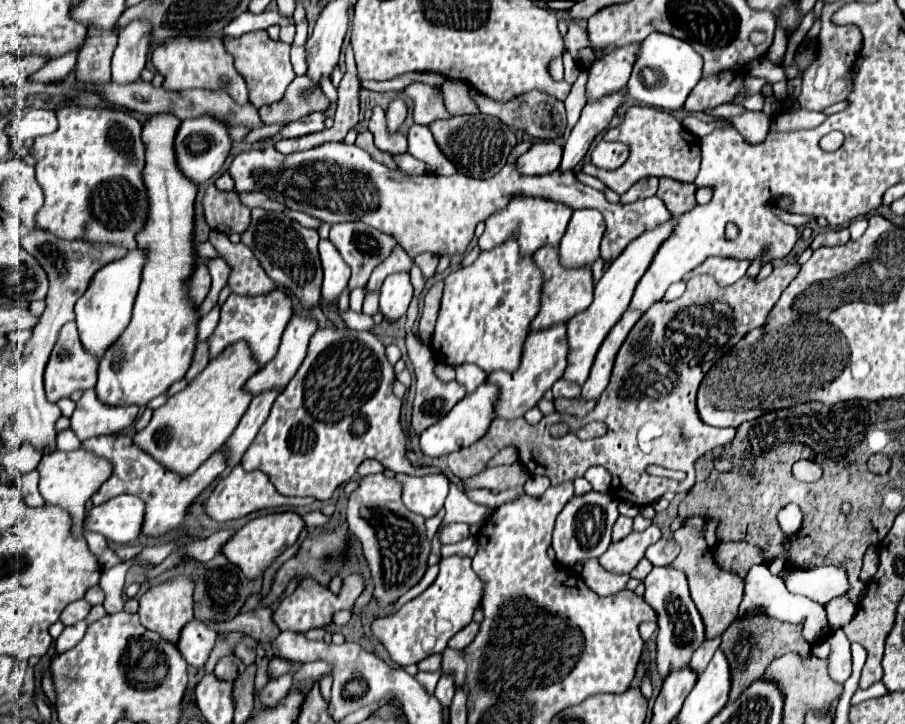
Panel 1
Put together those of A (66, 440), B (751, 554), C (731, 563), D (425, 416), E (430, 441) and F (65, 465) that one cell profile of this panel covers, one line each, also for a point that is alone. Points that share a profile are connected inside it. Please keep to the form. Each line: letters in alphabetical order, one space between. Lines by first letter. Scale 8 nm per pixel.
A
B C
D
E
F

